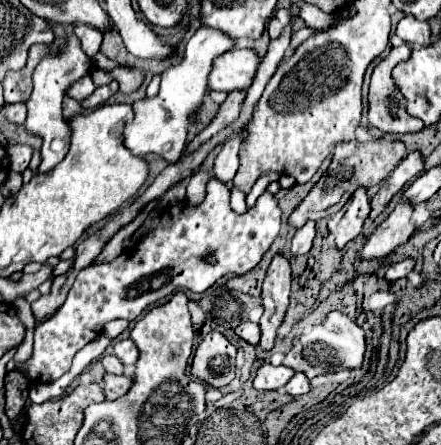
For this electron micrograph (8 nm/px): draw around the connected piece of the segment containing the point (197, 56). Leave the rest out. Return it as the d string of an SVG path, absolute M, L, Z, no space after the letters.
M201 25L195 35L187 41L185 57L179 65L169 67L161 75L161 91L153 99L135 101L135 117L123 129L123 141L132 154L140 156L149 153L161 155L167 163L177 163L185 149L185 137L189 127L189 117L201 107L201 99L207 93L207 77L213 65L213 59L235 47L233 37L219 33Z

